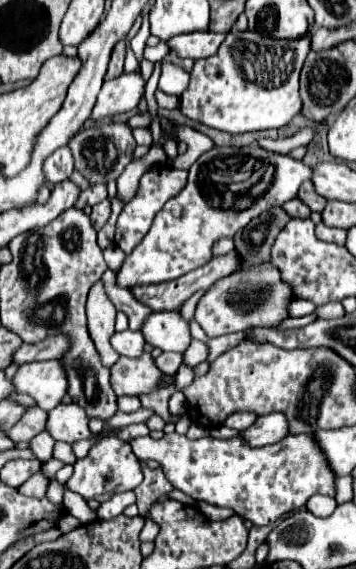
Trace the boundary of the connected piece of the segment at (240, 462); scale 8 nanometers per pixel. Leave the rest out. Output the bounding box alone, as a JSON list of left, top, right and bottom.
[130,432,337,526]

